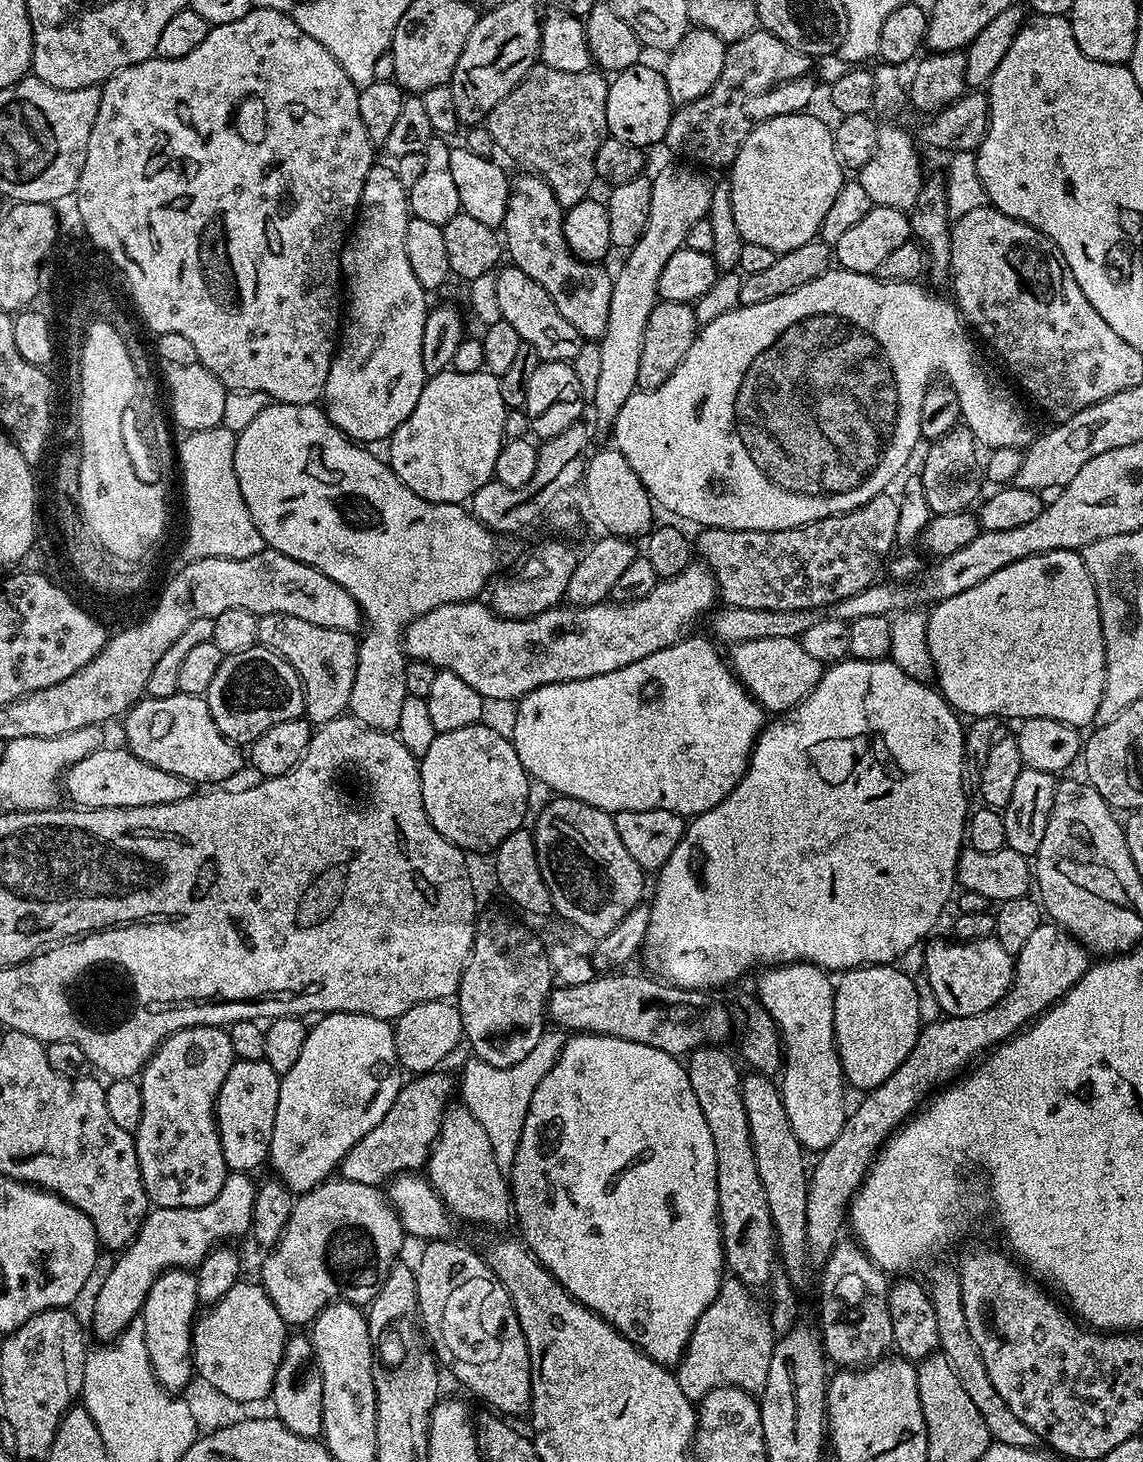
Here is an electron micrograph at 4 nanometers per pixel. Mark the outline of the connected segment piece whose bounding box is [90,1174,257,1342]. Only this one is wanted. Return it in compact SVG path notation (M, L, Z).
M229 1174L226 1178L226 1182L222 1186L222 1190L218 1194L218 1198L214 1198L214 1202L206 1202L206 1206L198 1206L197 1208L158 1208L153 1207L149 1211L148 1215L144 1217L144 1221L140 1224L140 1229L136 1232L135 1238L133 1238L132 1243L128 1245L127 1248L123 1249L119 1253L120 1256L116 1260L116 1265L109 1270L104 1276L104 1281L100 1284L100 1289L96 1292L96 1301L92 1304L92 1328L90 1324L90 1332L97 1336L97 1341L100 1342L111 1342L116 1339L117 1336L123 1334L123 1332L128 1328L128 1325L132 1320L139 1317L140 1312L144 1308L144 1303L146 1302L146 1294L150 1290L150 1286L154 1286L156 1279L160 1277L164 1272L168 1271L170 1268L183 1268L185 1270L192 1270L197 1267L203 1260L208 1256L208 1253L212 1251L213 1248L217 1247L221 1242L228 1242L231 1236L240 1236L249 1231L252 1227L252 1207L254 1206L254 1198L256 1197L257 1185L252 1184L253 1177L248 1174Z

